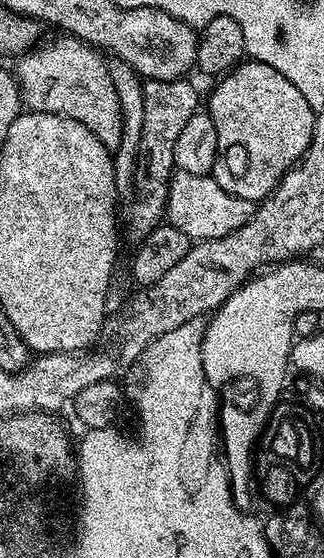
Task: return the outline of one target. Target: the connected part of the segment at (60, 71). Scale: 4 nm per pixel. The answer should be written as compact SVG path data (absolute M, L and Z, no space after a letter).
M69 34L59 37L58 41L39 43L17 57L16 79L22 91L22 103L29 111L72 118L88 126L104 147L113 150L120 146L122 119L109 63L105 59L102 61L103 53L99 49L90 47L83 40Z

